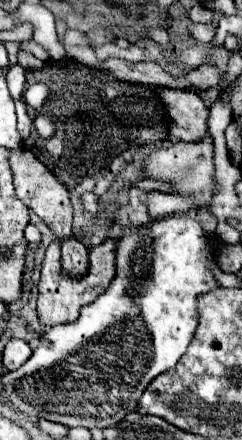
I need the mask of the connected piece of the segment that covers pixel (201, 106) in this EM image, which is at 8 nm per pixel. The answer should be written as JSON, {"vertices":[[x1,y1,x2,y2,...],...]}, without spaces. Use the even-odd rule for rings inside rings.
{"vertices":[[156,88,172,116,172,136,184,142,202,142,210,136,208,116,210,108,192,90,164,90]]}

